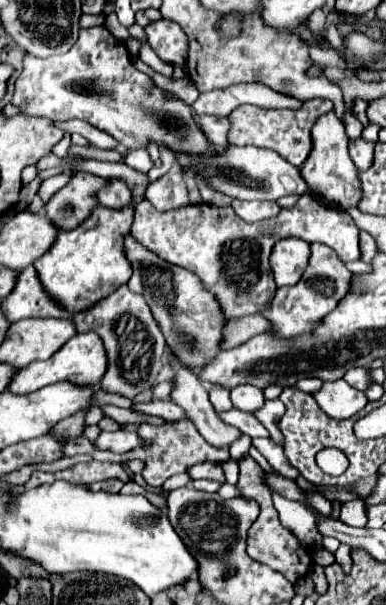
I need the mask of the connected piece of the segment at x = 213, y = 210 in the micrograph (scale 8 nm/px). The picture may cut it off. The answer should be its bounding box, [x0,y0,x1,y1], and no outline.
[132,193,360,319]

